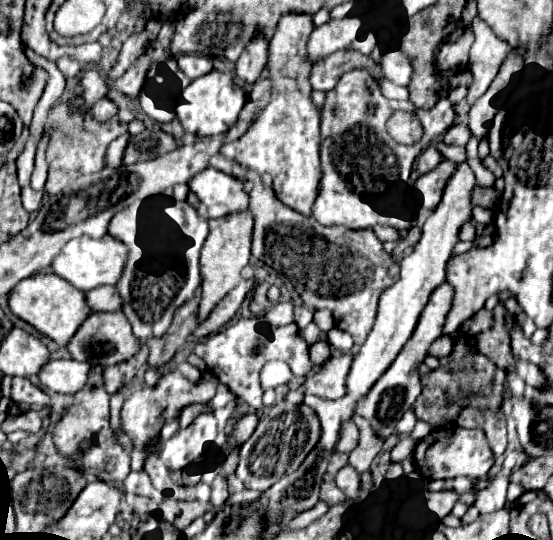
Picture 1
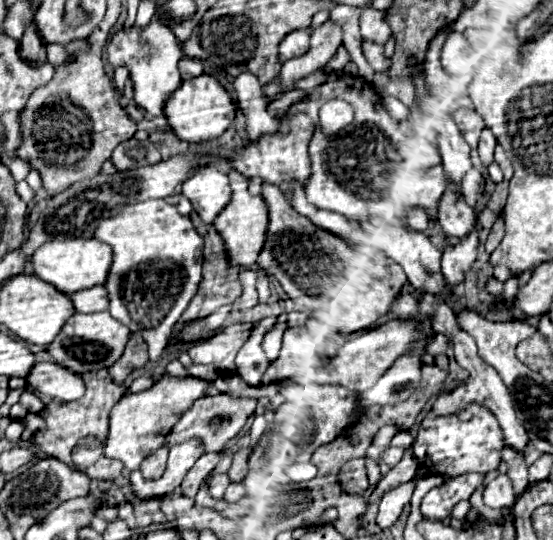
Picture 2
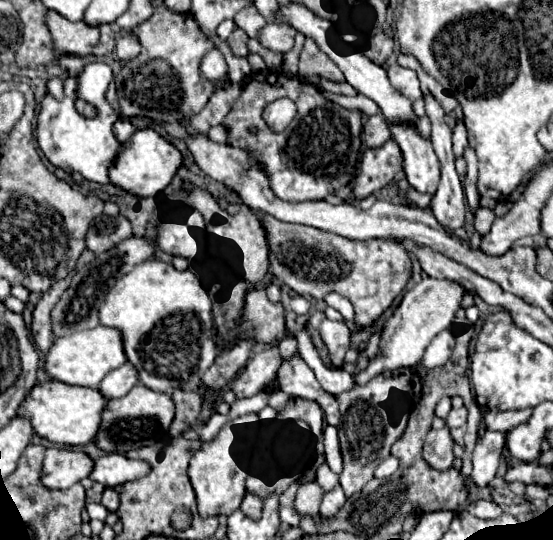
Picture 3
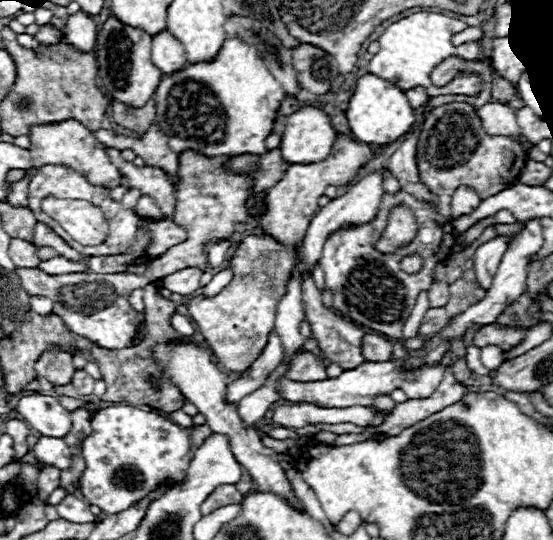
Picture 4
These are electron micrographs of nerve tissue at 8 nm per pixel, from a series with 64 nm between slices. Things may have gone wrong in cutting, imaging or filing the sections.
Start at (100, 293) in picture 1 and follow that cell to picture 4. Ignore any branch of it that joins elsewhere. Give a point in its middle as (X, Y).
(168, 56)

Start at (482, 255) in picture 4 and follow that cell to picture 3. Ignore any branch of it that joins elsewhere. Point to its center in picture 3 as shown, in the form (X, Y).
(276, 38)

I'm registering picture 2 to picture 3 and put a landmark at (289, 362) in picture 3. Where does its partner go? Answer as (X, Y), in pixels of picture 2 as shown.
(248, 348)

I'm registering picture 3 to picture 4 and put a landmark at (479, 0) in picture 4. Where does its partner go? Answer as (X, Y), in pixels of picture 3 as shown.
(14, 82)

